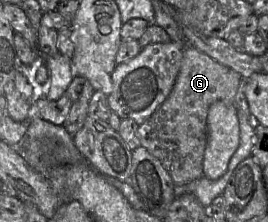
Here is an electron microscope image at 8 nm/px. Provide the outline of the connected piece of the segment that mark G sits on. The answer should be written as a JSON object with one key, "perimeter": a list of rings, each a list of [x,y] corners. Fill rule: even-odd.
{"perimeter":[[[185,46],[182,55],[179,73],[169,96],[138,126],[141,146],[161,162],[175,185],[185,185],[204,176],[209,108],[216,101],[234,103],[244,81],[240,74],[193,47]]]}

